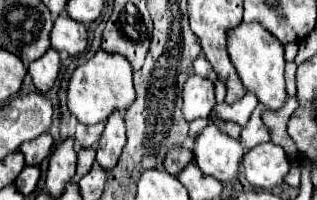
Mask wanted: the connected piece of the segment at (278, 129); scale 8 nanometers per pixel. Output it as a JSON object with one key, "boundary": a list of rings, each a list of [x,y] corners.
{"boundary":[[[288,97],[288,103],[286,103],[282,109],[278,109],[278,111],[267,110],[262,115],[263,121],[266,121],[266,127],[268,127],[270,133],[272,133],[272,141],[278,143],[280,147],[284,147],[286,157],[288,157],[290,161],[296,159],[298,149],[296,149],[296,145],[292,143],[292,139],[288,137],[286,125],[288,125],[292,113],[294,113],[298,107],[300,107],[298,97]]]}

